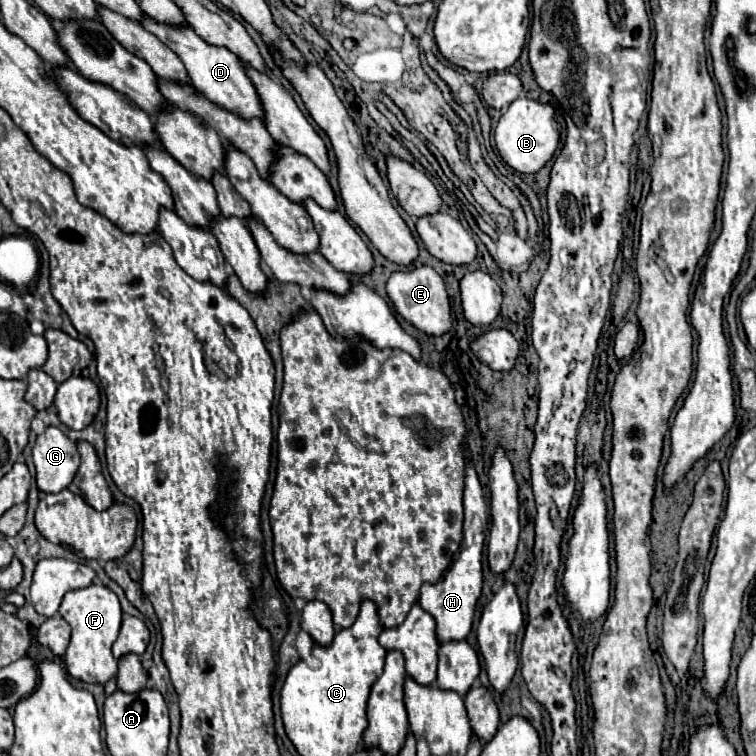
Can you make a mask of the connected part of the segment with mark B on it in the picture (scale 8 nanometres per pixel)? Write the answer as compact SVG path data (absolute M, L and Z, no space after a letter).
M516 98L508 110L502 114L494 128L496 136L496 148L502 156L502 160L522 172L522 174L532 174L538 172L558 150L560 144L560 126L554 118L554 108L550 104L542 104L538 100L530 98Z

